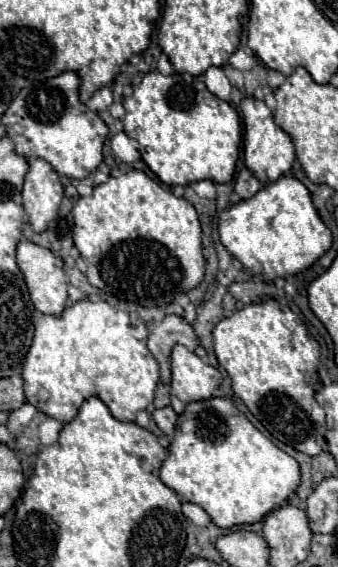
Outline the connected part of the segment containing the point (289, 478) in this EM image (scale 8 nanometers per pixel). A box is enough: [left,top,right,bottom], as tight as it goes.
[160,397,300,529]

